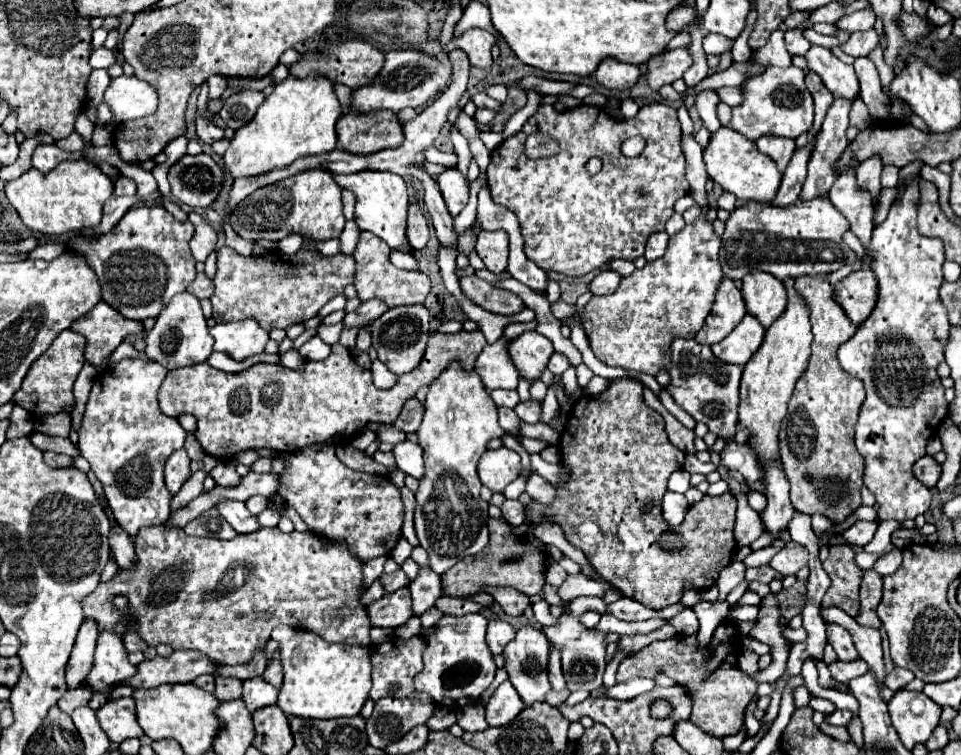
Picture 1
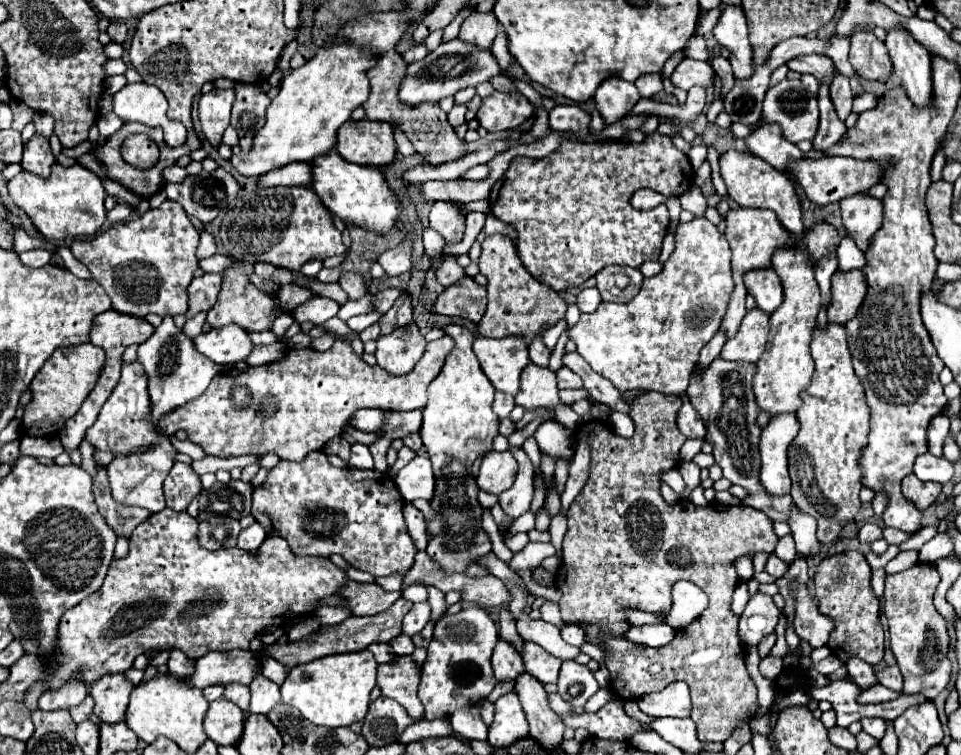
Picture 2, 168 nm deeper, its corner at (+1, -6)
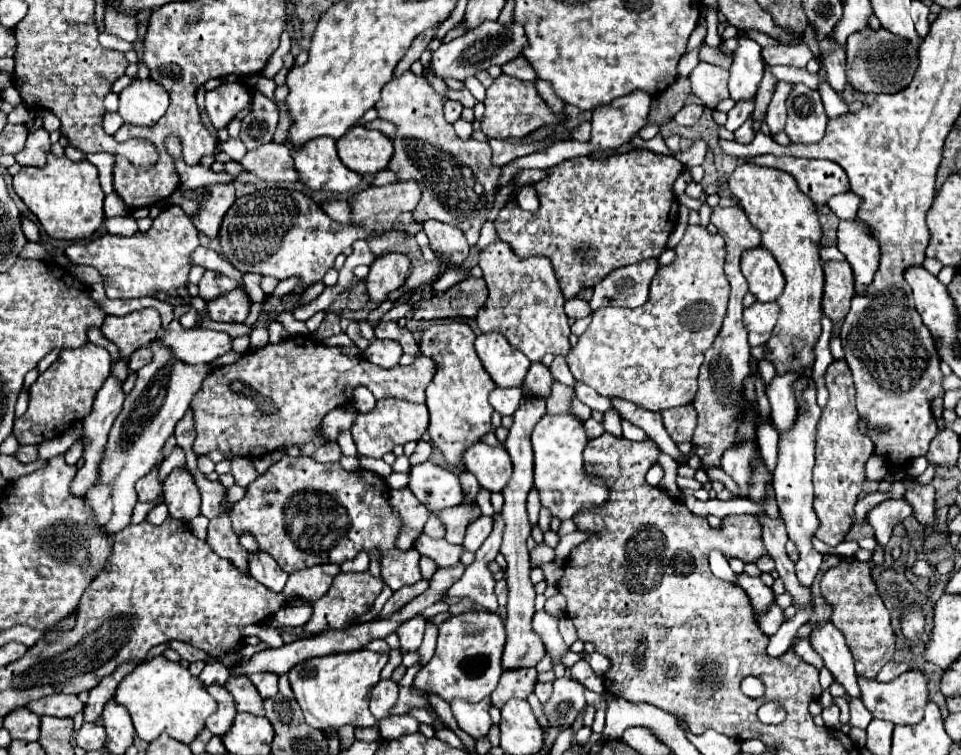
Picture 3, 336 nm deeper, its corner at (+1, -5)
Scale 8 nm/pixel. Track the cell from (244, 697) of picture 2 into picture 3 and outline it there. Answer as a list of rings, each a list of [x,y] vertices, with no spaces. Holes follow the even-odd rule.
[[[232,676],[226,682],[226,690],[234,696],[236,710],[238,712],[248,712],[254,716],[264,716],[264,706],[258,690],[250,682],[248,676]]]

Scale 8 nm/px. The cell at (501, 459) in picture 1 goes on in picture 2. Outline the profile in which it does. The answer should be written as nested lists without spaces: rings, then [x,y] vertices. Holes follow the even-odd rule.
[[[490,451],[484,455],[478,473],[478,487],[486,493],[500,495],[502,491],[510,489],[518,473],[518,463],[514,461],[510,451]]]

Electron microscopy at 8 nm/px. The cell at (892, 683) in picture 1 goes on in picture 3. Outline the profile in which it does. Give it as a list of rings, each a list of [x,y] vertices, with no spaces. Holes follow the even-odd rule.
[[[888,662],[888,664],[884,664],[884,668],[878,672],[878,676],[876,676],[876,680],[878,682],[892,682],[894,678],[898,678],[902,672],[906,672],[908,670],[908,666],[906,664],[902,664],[902,662]]]

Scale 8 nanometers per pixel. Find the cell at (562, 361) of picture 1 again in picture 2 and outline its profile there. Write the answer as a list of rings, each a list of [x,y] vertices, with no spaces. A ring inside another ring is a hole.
[[[564,367],[556,373],[556,379],[558,379],[558,389],[582,389],[584,387],[580,375],[574,375],[572,371]]]

